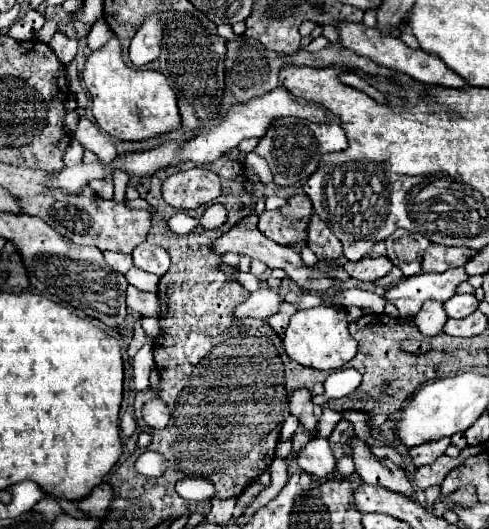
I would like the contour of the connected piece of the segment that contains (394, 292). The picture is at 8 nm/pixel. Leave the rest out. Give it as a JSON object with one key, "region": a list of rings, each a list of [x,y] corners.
{"region":[[[455,268],[441,274],[419,272],[393,286],[385,294],[385,298],[387,302],[397,306],[399,316],[407,318],[407,316],[415,316],[427,300],[439,300],[439,302],[449,300],[451,296],[455,296],[457,284],[465,280],[467,274],[463,268]]]}

